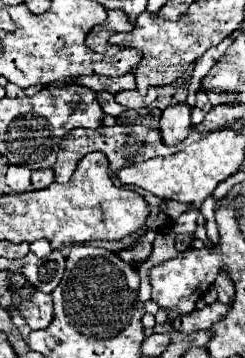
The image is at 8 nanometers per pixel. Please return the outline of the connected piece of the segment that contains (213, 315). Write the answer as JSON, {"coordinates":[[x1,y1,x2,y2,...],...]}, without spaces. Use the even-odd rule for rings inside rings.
{"coordinates":[[214,302,210,306,204,306,202,310,194,310,190,314,184,314,182,318,178,318,178,324,172,324,176,330,182,330,186,334,194,332,194,330,204,330,204,328,210,328,212,324,220,322,226,314,228,314,228,308,226,304,222,302]]}

